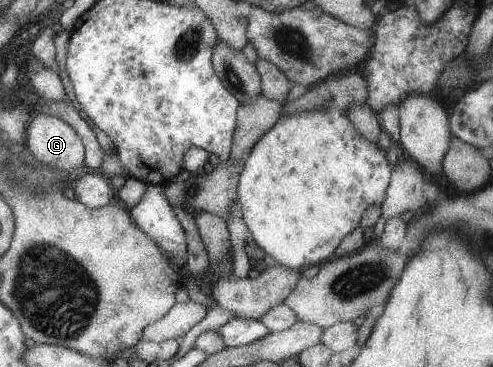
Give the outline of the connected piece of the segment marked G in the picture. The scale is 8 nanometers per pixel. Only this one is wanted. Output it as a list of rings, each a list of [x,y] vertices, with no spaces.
[[[33,115],[23,142],[38,164],[59,171],[78,169],[84,162],[81,138],[69,124],[56,117]]]

